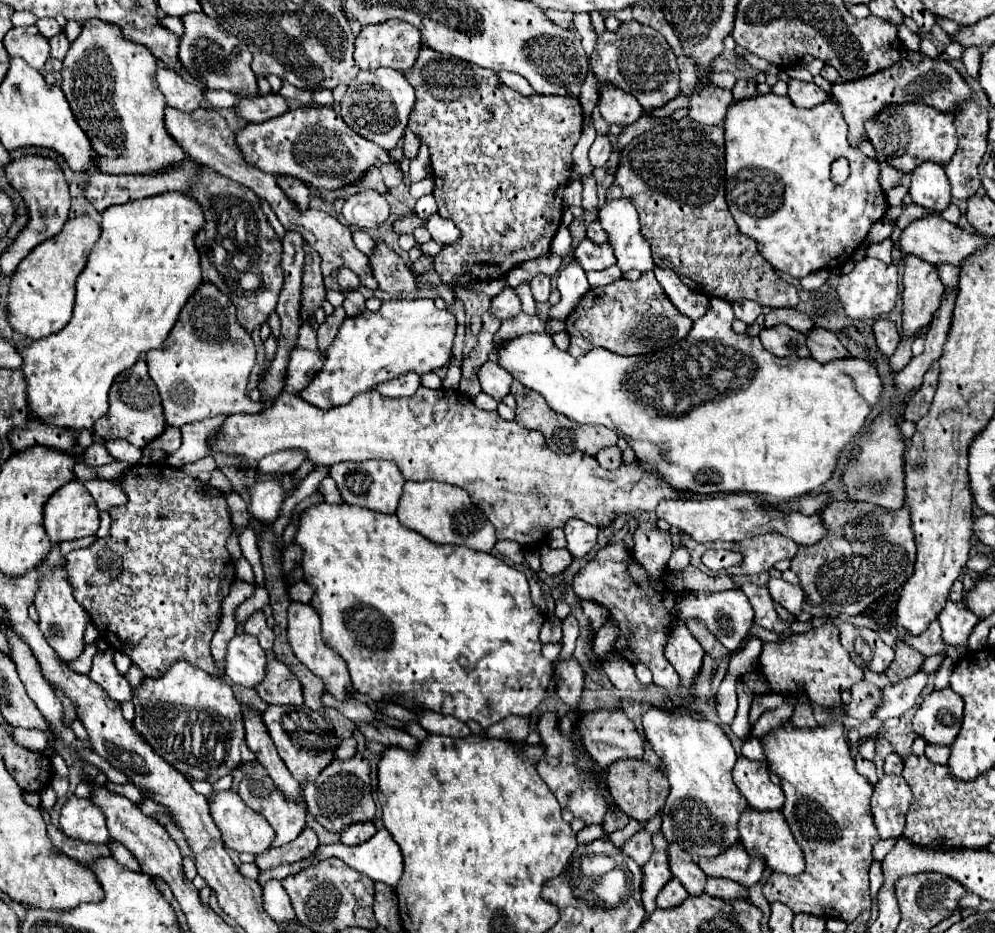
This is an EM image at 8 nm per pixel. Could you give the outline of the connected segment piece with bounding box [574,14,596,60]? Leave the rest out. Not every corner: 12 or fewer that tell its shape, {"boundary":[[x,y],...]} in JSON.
{"boundary":[[574,14],[574,28],[590,60],[596,46],[590,14]]}

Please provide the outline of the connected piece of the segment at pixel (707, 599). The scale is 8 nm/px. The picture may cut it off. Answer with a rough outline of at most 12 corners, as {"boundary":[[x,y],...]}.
{"boundary":[[742,590],[690,592],[676,616],[706,626],[736,652],[754,610]]}

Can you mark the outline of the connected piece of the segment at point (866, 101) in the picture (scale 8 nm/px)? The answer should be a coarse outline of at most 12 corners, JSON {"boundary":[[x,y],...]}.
{"boundary":[[900,50],[900,62],[836,82],[850,140],[890,102],[950,112],[974,90],[942,58]]}

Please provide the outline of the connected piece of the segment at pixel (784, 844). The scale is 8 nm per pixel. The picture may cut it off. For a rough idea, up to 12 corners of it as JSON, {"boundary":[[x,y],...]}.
{"boundary":[[748,808],[738,830],[772,872],[804,870],[782,812]]}

